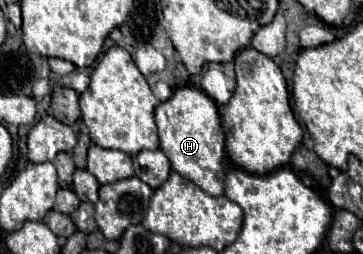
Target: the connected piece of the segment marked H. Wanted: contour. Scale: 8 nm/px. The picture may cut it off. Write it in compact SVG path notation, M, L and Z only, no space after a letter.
M182 86L182 88L176 88L172 98L162 102L154 114L156 114L158 134L160 134L160 150L170 160L172 170L192 180L206 194L222 196L224 194L222 158L224 158L225 135L214 100L210 100L210 96L206 96L206 92L202 92L196 86Z

